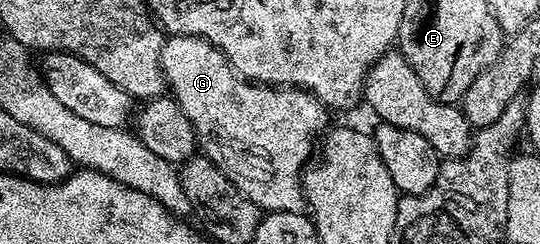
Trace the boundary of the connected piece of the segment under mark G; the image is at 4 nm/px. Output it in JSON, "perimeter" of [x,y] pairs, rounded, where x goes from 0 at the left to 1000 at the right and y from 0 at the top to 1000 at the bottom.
{"perimeter":[[[311,143],[300,184],[296,262],[309,369],[337,447],[337,463],[344,463],[344,480],[352,488],[374,631],[398,684],[419,705],[422,738],[448,795],[463,807],[463,824],[470,824],[483,869],[561,869],[567,836],[559,721],[563,689],[572,680],[580,648],[578,582],[583,578],[585,549],[589,570],[593,520],[609,516],[609,443],[572,373],[559,373],[552,357],[500,357],[459,336],[450,307],[437,303],[430,254],[394,176],[357,143]]]}

